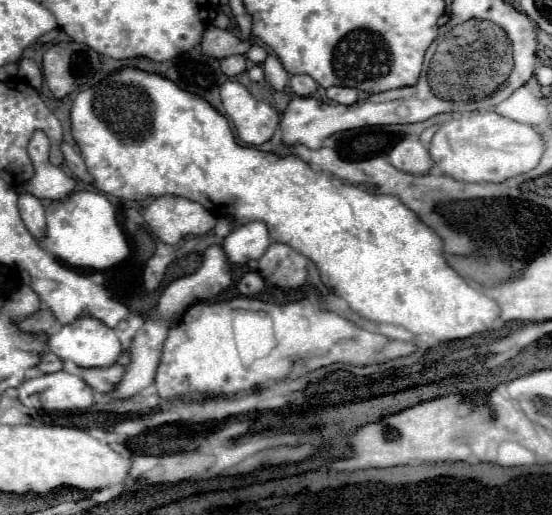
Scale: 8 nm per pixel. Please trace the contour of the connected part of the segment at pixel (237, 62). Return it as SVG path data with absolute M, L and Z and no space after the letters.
M231 55L231 57L221 59L221 71L229 77L235 77L237 73L245 71L245 65L247 65L245 55Z

